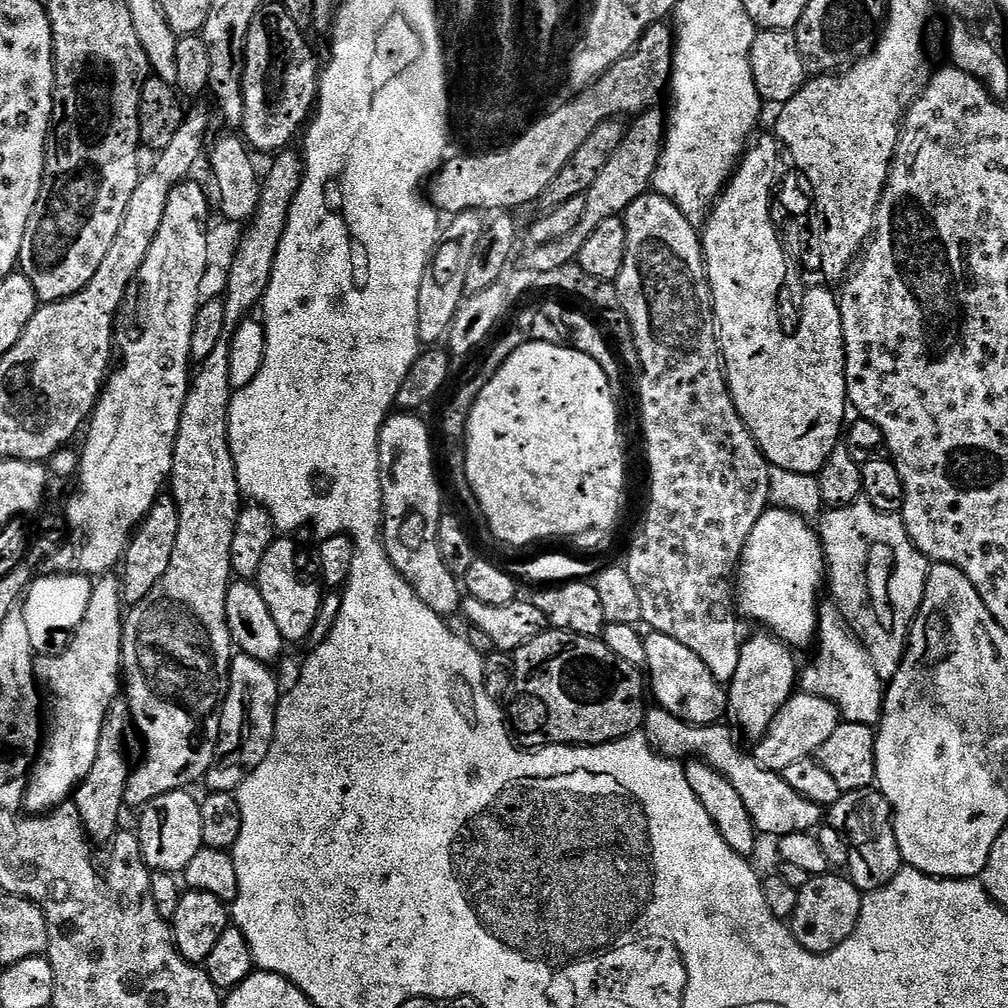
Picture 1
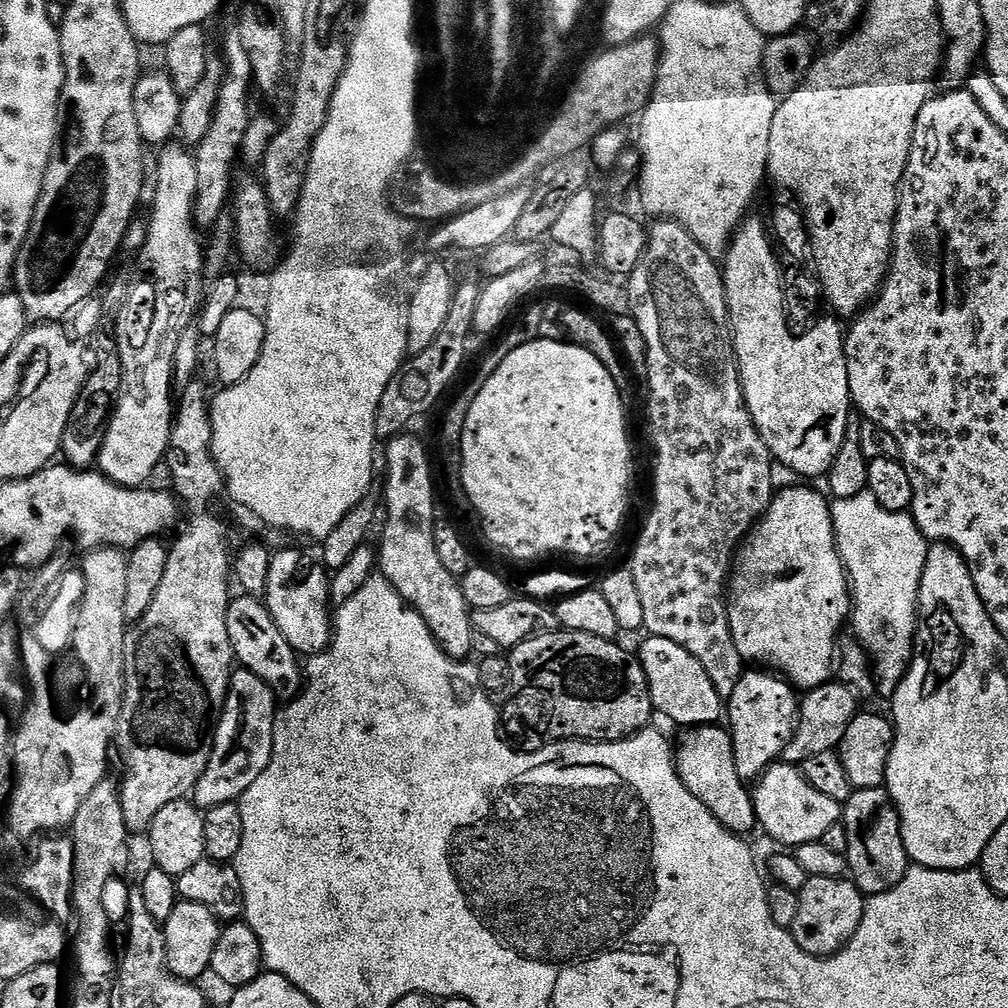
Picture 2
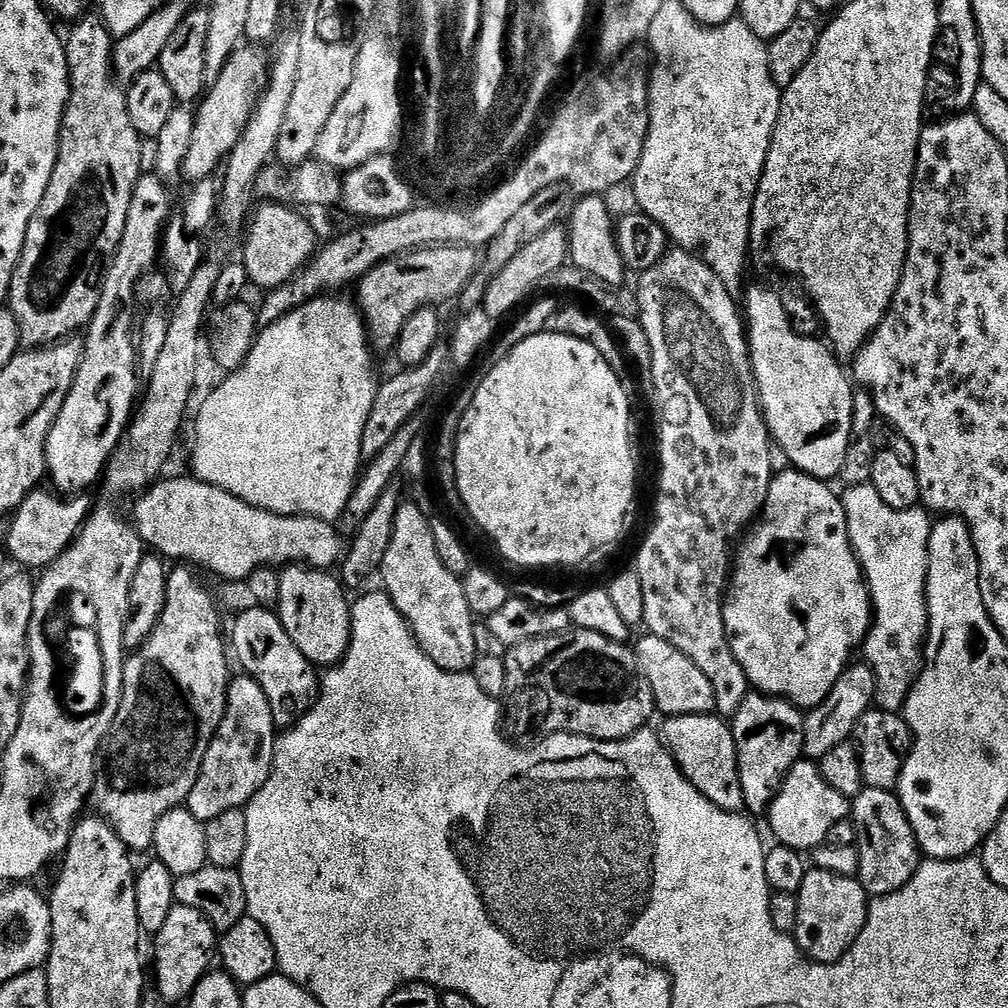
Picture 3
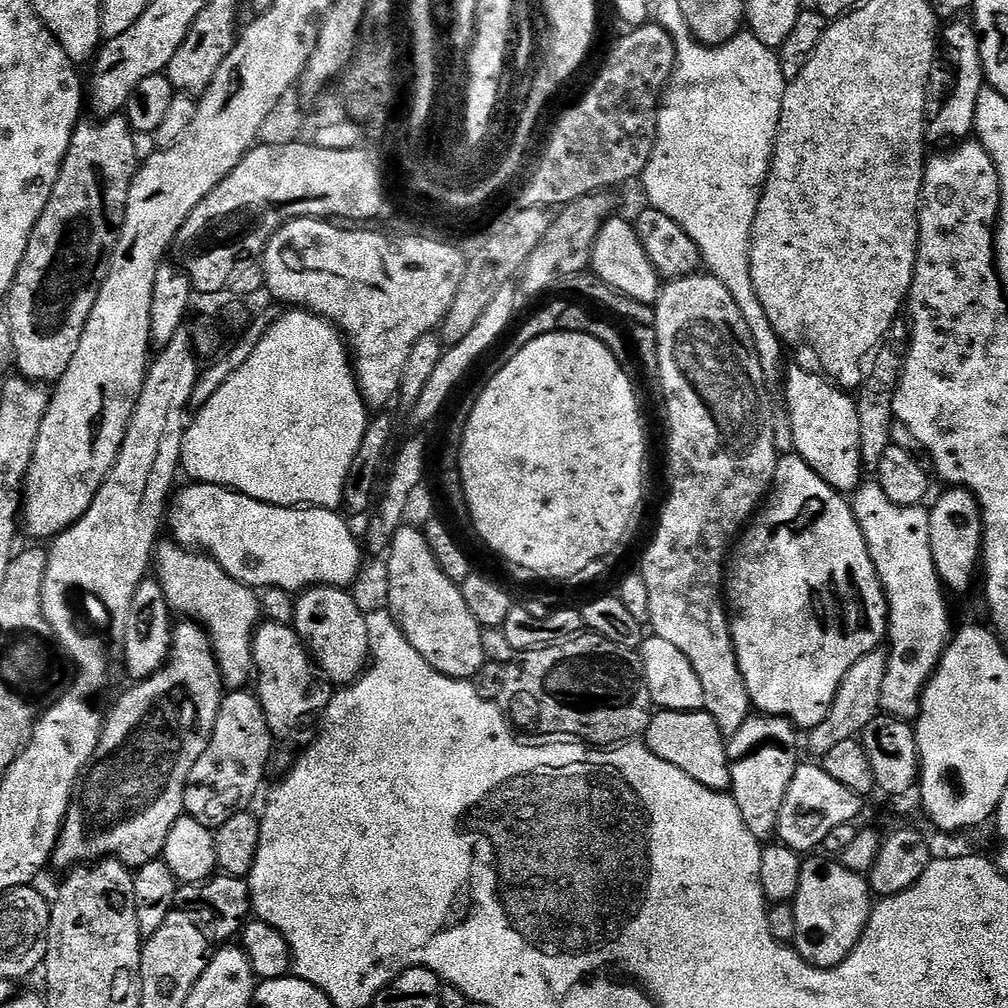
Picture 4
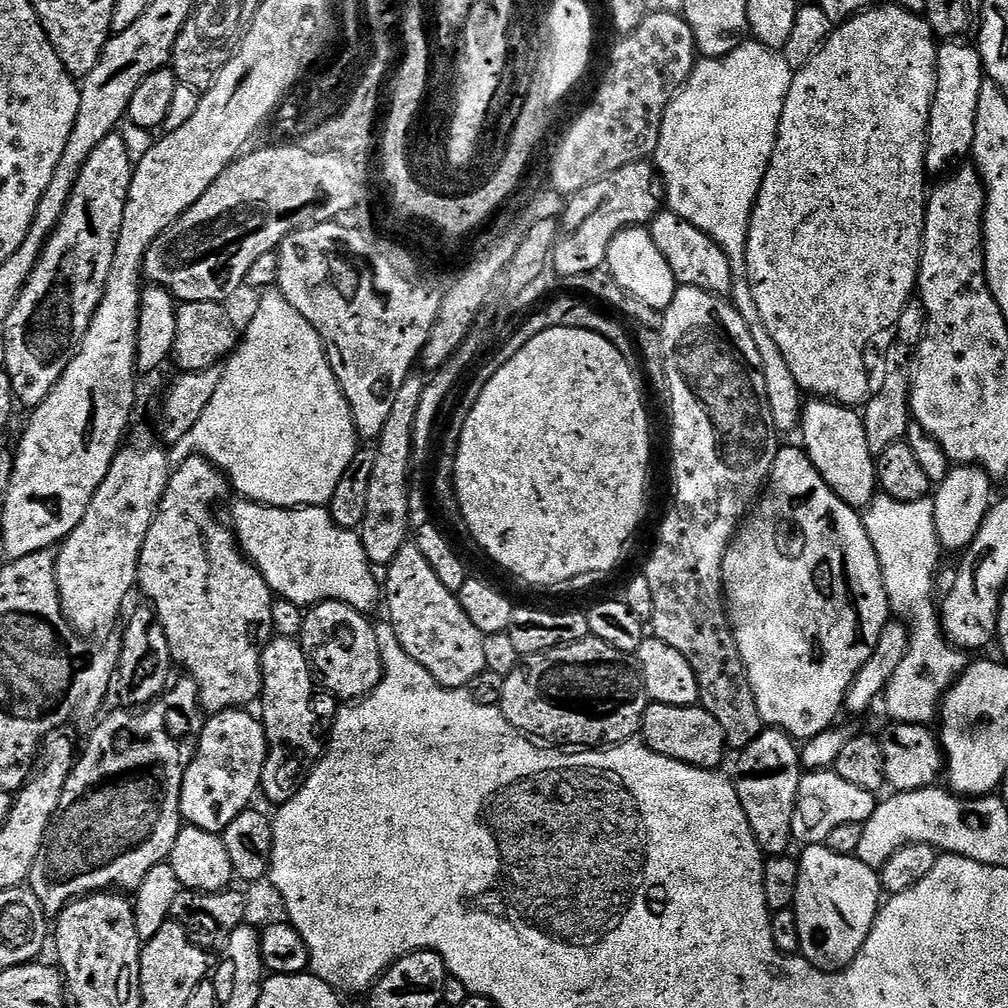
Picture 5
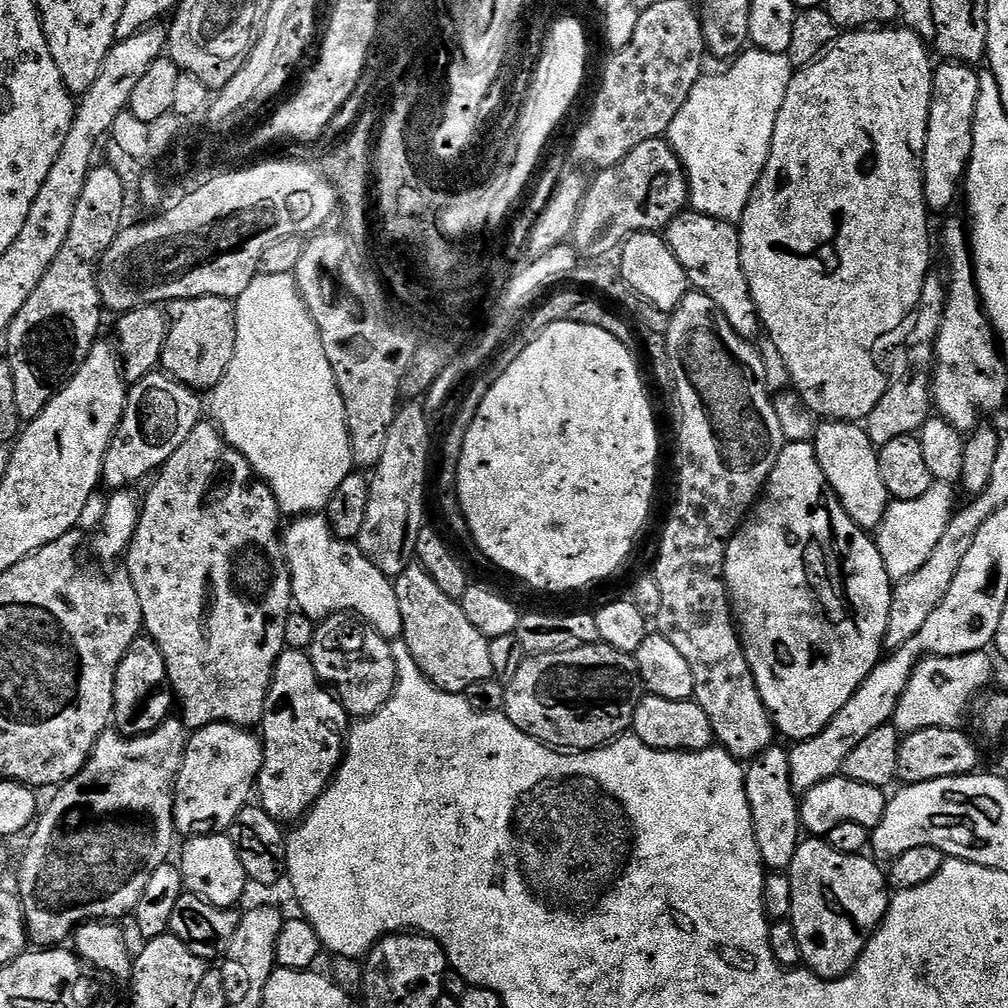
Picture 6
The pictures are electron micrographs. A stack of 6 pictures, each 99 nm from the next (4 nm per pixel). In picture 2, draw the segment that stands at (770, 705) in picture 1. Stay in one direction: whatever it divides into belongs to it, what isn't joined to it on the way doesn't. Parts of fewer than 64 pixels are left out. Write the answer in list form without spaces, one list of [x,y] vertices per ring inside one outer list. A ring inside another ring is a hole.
[[[753,669],[744,672],[734,693],[726,700],[726,720],[728,716],[734,762],[738,766],[738,774],[746,782],[759,780],[768,768],[783,757],[785,746],[796,733],[800,701],[795,687],[783,677],[768,670]]]

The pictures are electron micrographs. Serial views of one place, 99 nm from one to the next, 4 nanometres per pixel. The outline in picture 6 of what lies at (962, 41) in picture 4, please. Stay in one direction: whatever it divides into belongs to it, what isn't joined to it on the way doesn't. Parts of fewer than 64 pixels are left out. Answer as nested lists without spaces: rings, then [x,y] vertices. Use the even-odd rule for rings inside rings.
[[[944,62],[932,73],[932,105],[928,119],[928,133],[926,134],[926,150],[924,151],[924,190],[925,193],[952,192],[956,183],[965,179],[968,170],[968,159],[972,153],[972,119],[974,106],[978,106],[978,86],[980,72],[975,67]]]

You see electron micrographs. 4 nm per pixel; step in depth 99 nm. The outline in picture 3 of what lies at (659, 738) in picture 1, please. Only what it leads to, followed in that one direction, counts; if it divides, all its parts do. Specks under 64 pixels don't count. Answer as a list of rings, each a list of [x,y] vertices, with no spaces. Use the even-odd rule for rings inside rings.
[[[801,758],[788,771],[788,777],[766,813],[766,821],[779,843],[797,850],[815,850],[827,841],[830,830],[834,830],[838,822],[849,819],[849,816],[850,801],[838,794],[838,790],[834,790],[826,778],[822,778],[819,767],[813,761]]]

